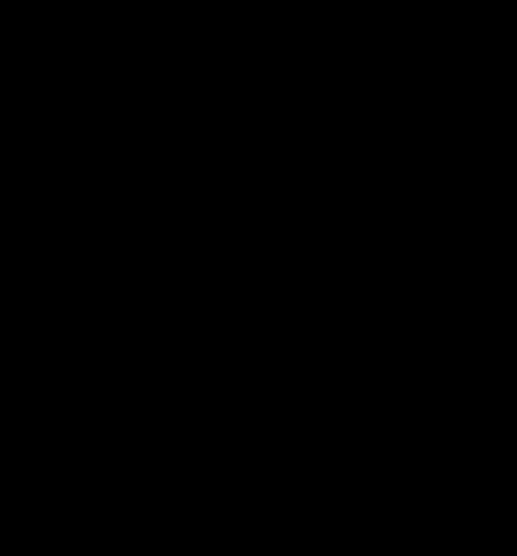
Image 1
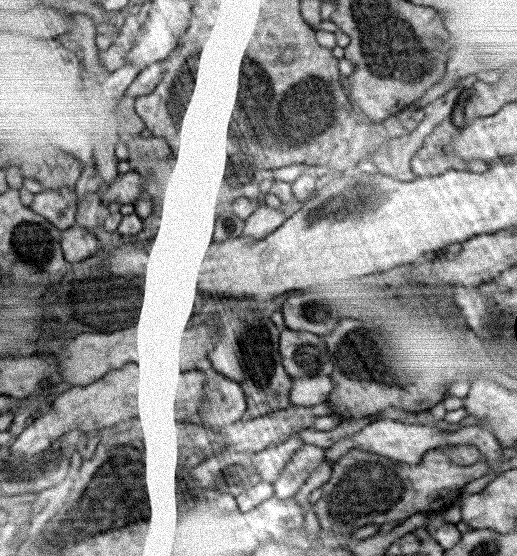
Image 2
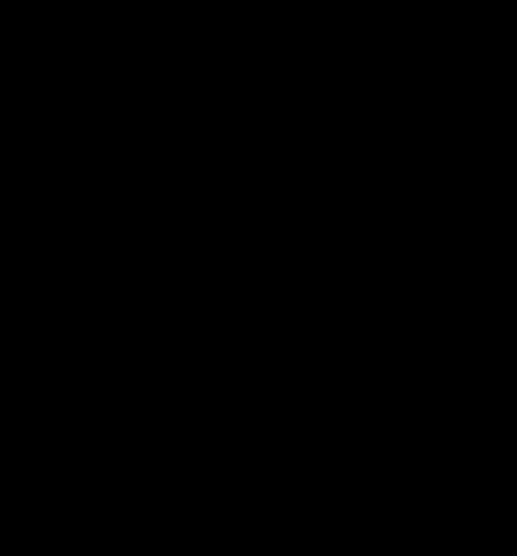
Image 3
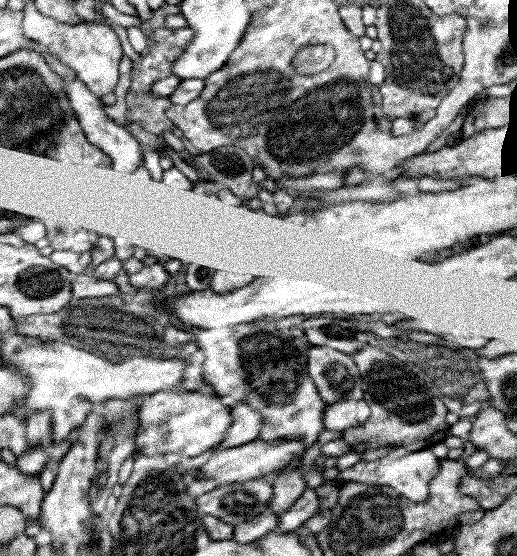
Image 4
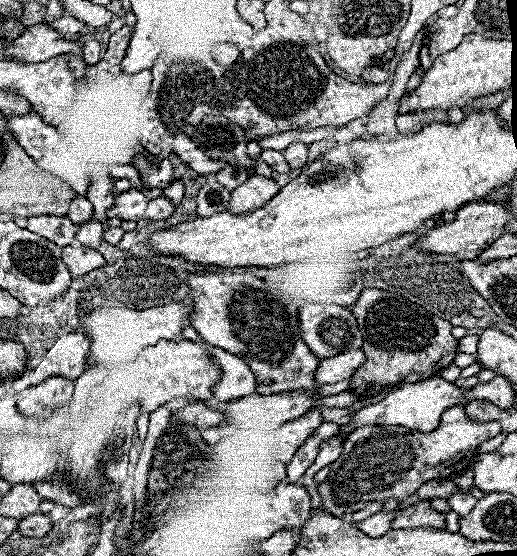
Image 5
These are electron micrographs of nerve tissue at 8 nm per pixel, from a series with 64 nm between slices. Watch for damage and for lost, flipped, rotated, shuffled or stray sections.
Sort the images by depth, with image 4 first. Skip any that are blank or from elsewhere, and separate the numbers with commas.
4, 5, 2

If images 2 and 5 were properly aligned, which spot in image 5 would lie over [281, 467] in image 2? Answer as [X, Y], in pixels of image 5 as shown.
[294, 447]

